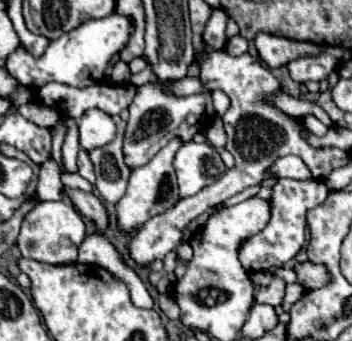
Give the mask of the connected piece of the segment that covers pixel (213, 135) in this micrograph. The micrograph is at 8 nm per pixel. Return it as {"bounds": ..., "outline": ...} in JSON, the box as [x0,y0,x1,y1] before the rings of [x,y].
{"bounds":[206,116,226,148],"outline":[[[216,116],[212,126],[206,130],[206,136],[208,136],[208,142],[214,146],[214,148],[222,148],[226,144],[226,134],[224,134],[224,128],[222,128],[222,120]]]}

